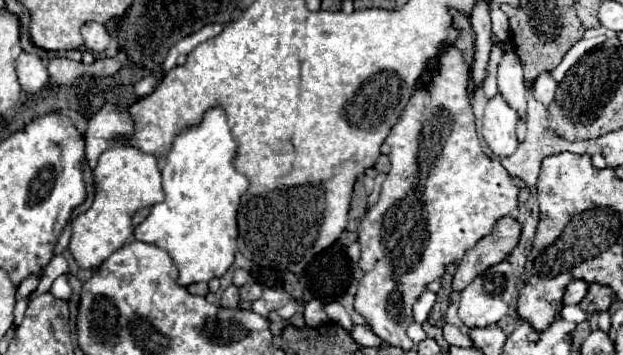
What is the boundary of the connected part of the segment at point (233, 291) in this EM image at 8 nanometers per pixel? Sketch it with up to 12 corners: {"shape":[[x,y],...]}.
{"shape":[[229,284],[221,296],[221,306],[237,308],[239,288]]}

